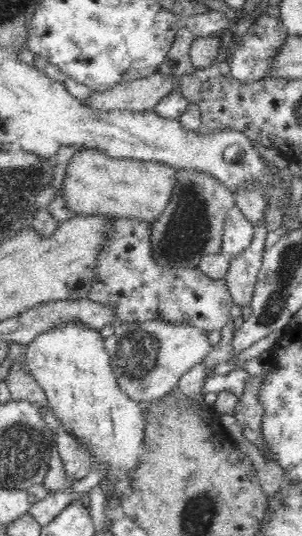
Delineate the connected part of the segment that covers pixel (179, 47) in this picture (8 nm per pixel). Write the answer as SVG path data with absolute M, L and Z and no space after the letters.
M187 27L179 28L179 36L177 36L177 40L173 42L173 46L171 46L171 50L169 50L165 62L159 66L159 72L161 72L161 74L179 77L187 72L192 72L193 65L190 52L195 39Z

